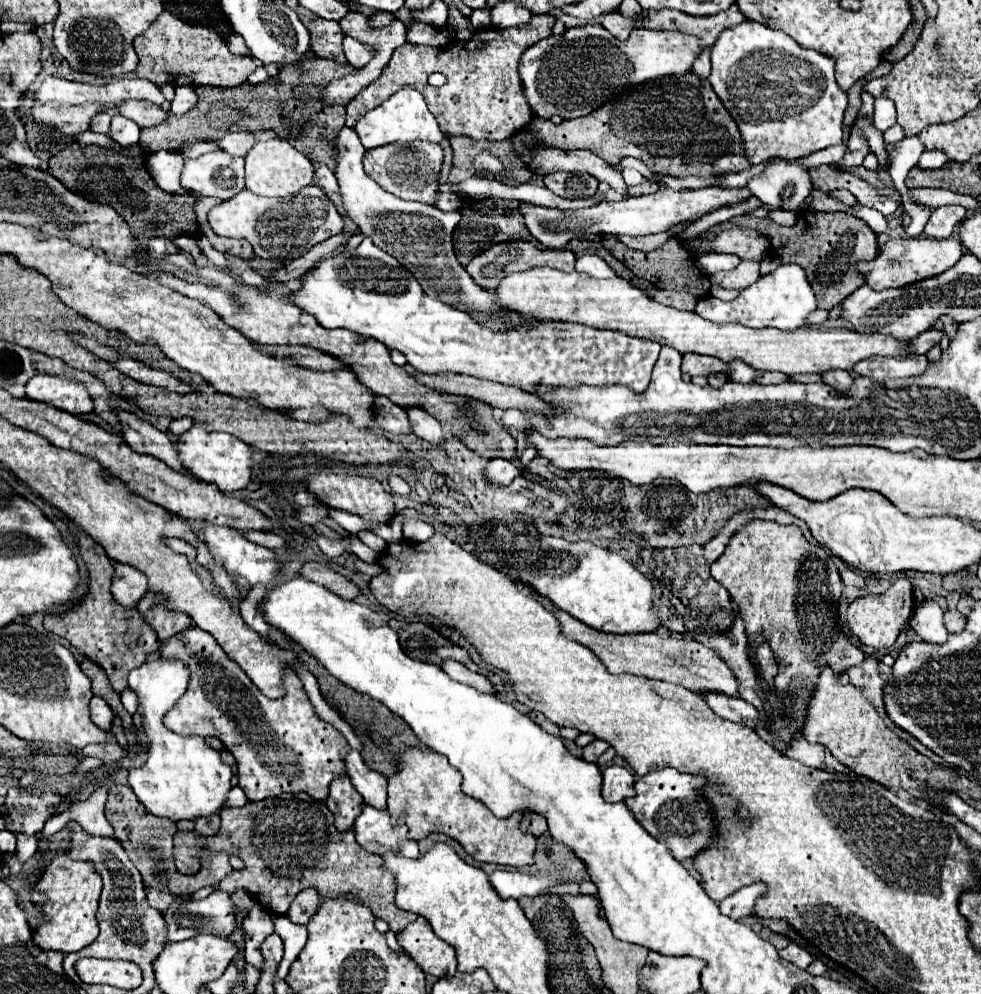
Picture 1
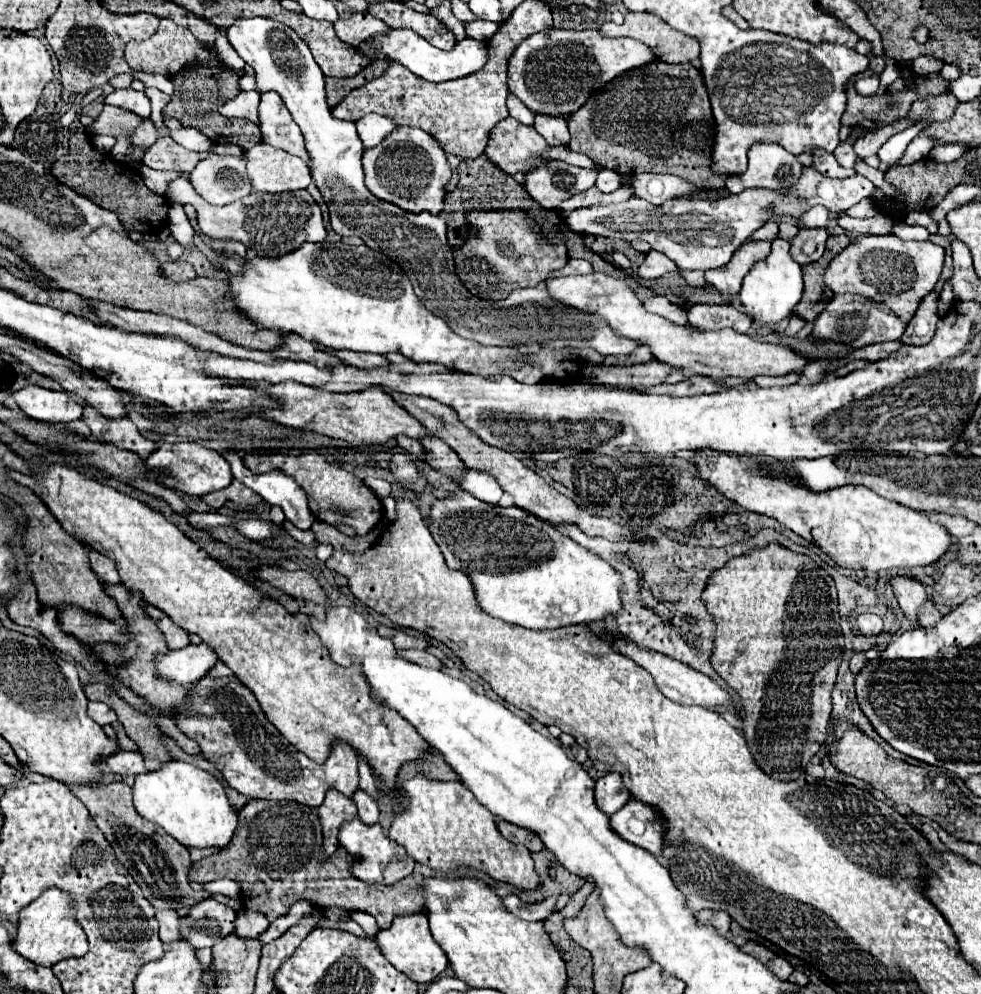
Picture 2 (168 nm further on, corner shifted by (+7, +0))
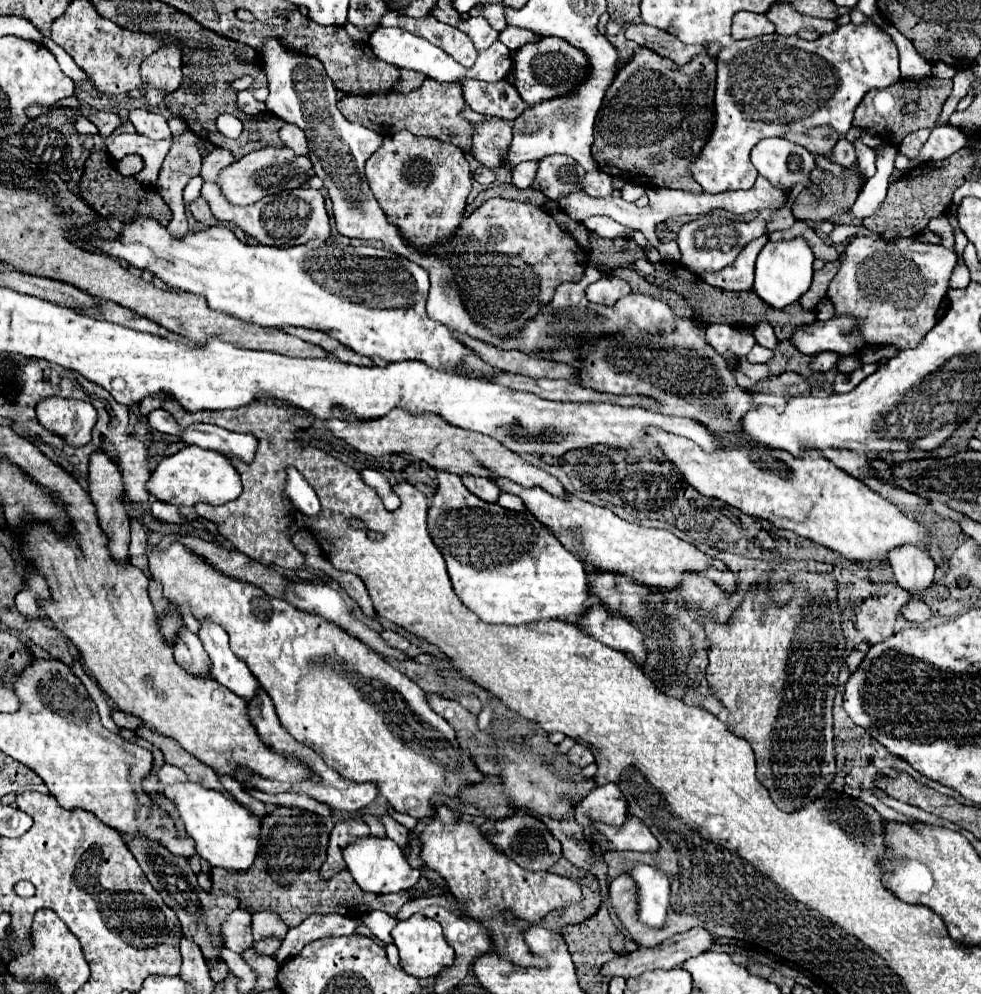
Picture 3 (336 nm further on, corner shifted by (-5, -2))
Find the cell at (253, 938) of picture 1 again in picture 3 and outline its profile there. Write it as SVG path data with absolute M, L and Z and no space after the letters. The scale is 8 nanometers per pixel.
M274 912L252 914L254 940L262 940L262 938L268 938L268 936L284 938L286 932L288 932L288 926L282 922L282 918L278 918L278 914L274 914Z

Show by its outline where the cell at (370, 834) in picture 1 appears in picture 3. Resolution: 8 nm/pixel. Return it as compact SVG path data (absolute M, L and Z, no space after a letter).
M376 836L356 838L350 846L346 846L344 860L346 860L346 866L348 866L350 874L352 874L352 878L366 892L388 894L388 892L410 890L412 886L416 886L416 882L420 878L420 870L412 868L408 864L402 848L390 838L376 838Z

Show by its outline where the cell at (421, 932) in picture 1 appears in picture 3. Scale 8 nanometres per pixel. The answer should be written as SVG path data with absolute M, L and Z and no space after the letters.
M414 914L408 920L400 920L396 928L392 930L394 944L398 946L400 952L400 966L416 978L434 978L438 976L444 968L450 968L454 964L454 950L452 946L444 940L442 928L436 920L426 918L422 914Z

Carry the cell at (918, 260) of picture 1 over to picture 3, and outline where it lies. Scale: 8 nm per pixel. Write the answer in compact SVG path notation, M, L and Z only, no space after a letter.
M856 236L846 246L846 260L830 282L828 298L832 300L838 314L852 314L858 318L860 330L866 342L870 342L872 346L892 344L900 350L916 348L928 334L928 330L936 324L936 310L948 292L948 282L954 266L956 254L954 250L948 250L944 246L924 244L914 238L896 238L892 242L886 242L882 238Z

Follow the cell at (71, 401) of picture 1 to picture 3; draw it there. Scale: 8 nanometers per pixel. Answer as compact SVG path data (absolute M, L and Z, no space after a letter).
M44 398L36 406L36 416L46 430L62 436L76 448L90 442L96 424L96 408L84 400Z

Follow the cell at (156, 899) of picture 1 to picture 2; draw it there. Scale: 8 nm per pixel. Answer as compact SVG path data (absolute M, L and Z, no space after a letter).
M160 910L156 914L156 920L160 924L160 940L164 944L172 944L176 940L182 940L180 936L180 924L178 924L178 916L174 910Z

